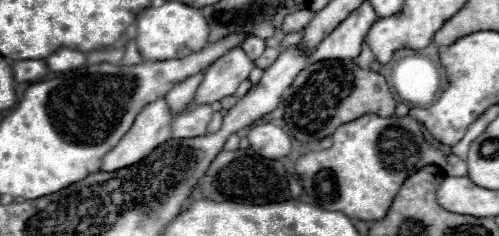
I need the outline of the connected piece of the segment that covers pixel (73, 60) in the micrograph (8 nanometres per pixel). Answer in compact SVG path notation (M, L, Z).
M60 48L52 56L46 58L46 64L52 72L66 72L66 70L76 70L86 62L86 54L72 50L72 48Z

